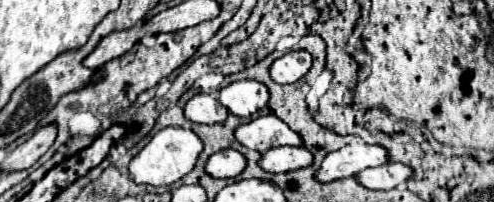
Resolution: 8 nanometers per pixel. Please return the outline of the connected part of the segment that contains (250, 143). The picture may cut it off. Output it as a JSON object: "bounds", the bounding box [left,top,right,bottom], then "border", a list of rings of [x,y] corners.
{"bounds":[234,114,302,154],"border":[[[274,114],[260,116],[248,124],[238,126],[234,136],[242,146],[262,154],[276,146],[302,146],[302,136],[290,130],[288,124],[280,122],[280,118]]]}

